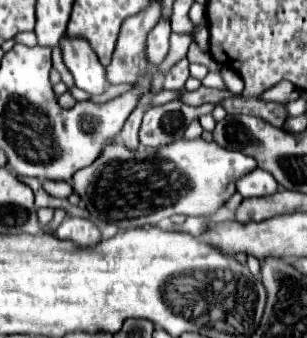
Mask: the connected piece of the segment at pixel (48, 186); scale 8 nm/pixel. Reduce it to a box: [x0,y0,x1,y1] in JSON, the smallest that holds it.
[42,180,72,198]

